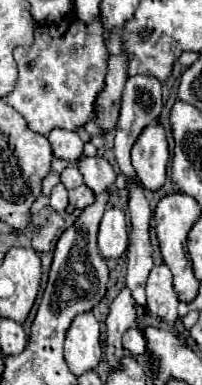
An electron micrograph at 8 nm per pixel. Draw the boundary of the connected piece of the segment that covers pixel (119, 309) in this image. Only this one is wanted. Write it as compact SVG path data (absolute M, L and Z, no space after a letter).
M127 287L121 289L121 293L113 299L113 303L109 305L109 315L107 315L107 361L109 365L115 369L119 367L117 359L121 359L121 355L125 355L125 349L121 345L121 335L131 329L137 327L137 303L131 295L131 291Z

